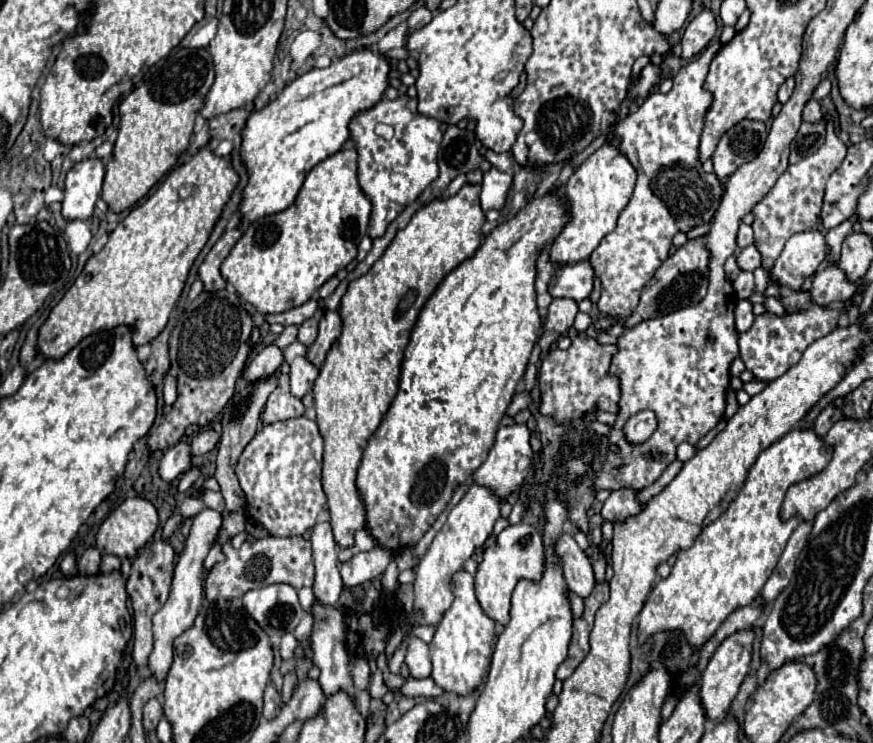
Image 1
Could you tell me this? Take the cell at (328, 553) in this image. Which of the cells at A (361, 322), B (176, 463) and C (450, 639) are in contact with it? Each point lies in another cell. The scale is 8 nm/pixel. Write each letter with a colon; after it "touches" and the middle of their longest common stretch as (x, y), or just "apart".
A: touches (333, 535)
B: apart
C: apart

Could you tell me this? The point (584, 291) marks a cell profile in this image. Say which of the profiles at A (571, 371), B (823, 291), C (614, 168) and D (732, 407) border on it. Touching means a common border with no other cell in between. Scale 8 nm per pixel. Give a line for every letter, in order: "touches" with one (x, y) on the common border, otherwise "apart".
A: apart
B: apart
C: touches (571, 263)
D: apart

